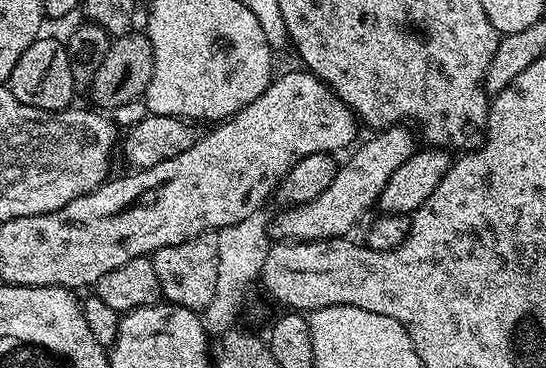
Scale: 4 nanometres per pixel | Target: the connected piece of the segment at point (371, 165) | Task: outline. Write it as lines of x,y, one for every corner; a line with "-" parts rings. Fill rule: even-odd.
405,124
388,126
386,130
376,131
369,136
373,138
367,139
365,143
362,141
352,151
354,154
338,165
335,180
331,180
331,185
328,186
327,192
323,192
323,196
307,204
278,209
278,214
268,223
270,239
282,242
319,242
324,238
346,237
350,233
348,230
369,209
377,206
377,198
383,188
387,188
387,180
391,180
394,172
418,149
418,139
415,134
413,139
412,133
414,134
414,131

